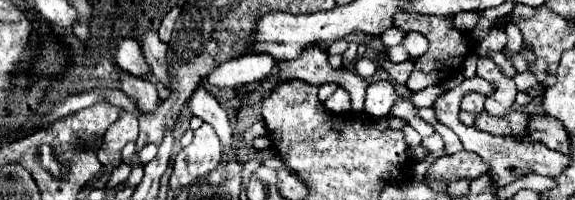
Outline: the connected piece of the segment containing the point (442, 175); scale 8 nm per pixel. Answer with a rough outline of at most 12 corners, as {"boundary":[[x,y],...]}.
{"boundary":[[476,153],[438,157],[426,173],[430,181],[476,179],[490,165]]}

